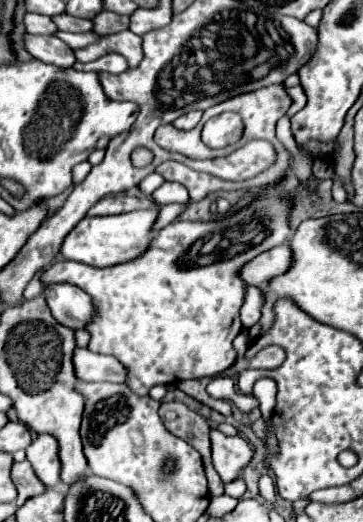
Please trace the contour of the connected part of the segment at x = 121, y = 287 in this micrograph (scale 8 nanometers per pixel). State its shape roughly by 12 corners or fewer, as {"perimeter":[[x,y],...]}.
{"perimeter":[[288,175],[134,261],[56,261],[136,395],[236,363],[240,269],[288,241]]}

